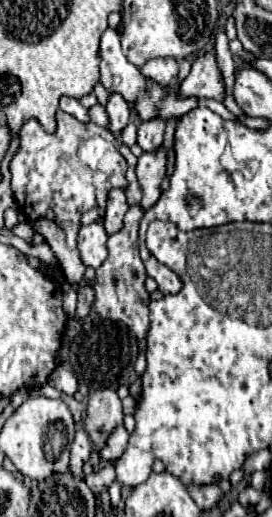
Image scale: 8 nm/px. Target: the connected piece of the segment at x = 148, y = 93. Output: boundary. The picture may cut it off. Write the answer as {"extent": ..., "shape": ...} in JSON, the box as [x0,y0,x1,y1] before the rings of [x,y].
{"extent":[101,27,201,121],"shape":[[[107,27],[107,31],[103,33],[101,37],[101,83],[105,85],[105,89],[111,93],[111,91],[119,91],[129,105],[135,103],[135,109],[143,119],[151,119],[155,115],[163,117],[165,121],[171,119],[171,117],[181,117],[185,115],[187,111],[191,111],[193,107],[199,107],[201,101],[191,97],[191,99],[179,99],[179,95],[173,91],[169,93],[165,87],[155,87],[155,83],[151,83],[149,79],[145,79],[141,75],[141,71],[127,61],[127,57],[121,53],[121,45],[119,45],[119,35],[115,29]]]}

